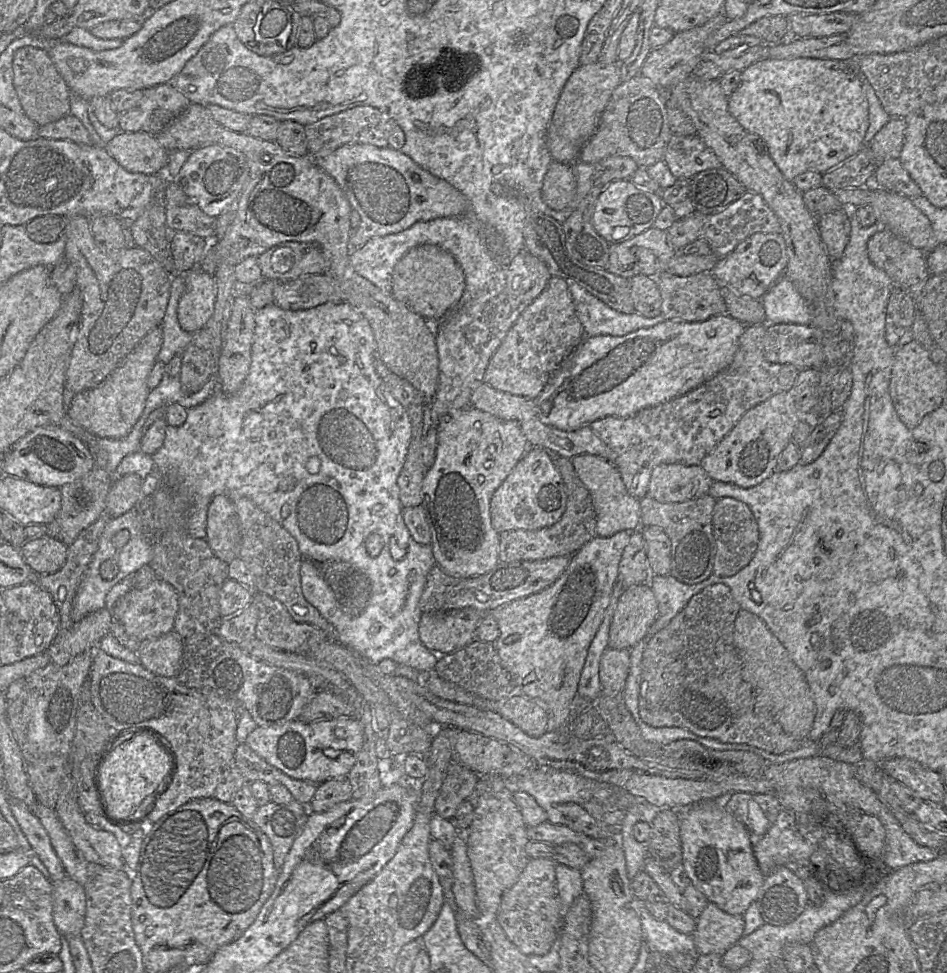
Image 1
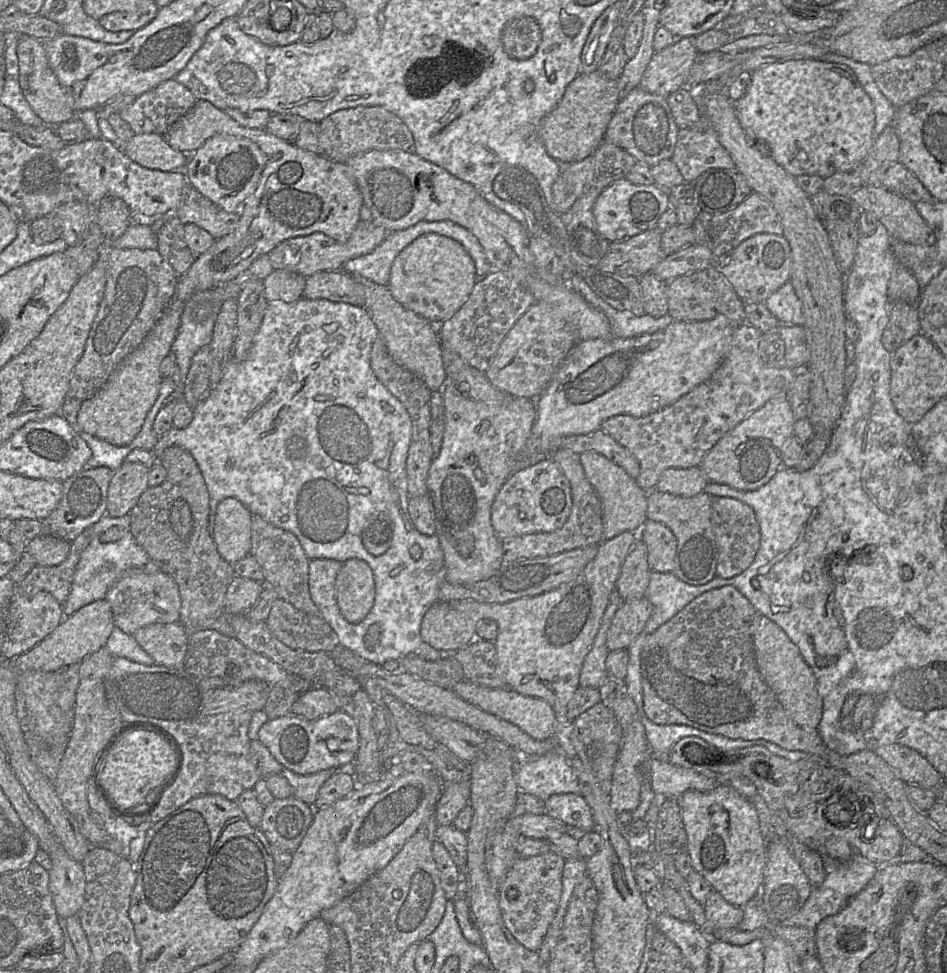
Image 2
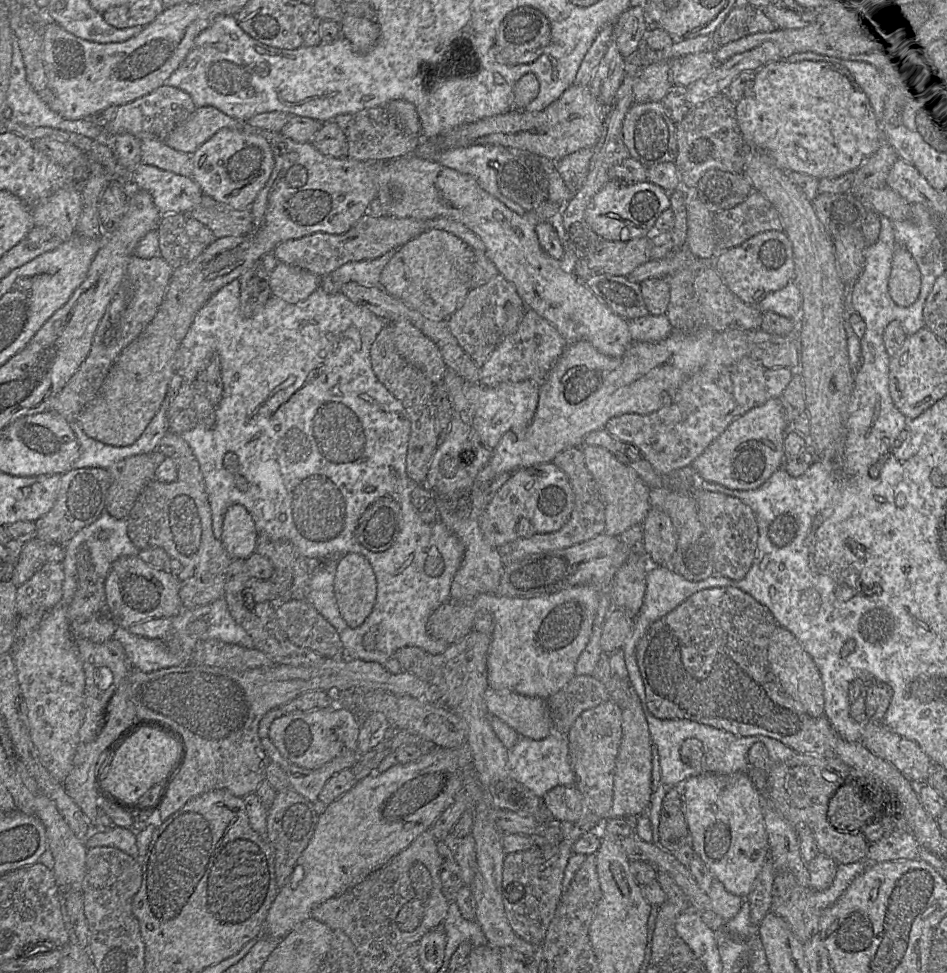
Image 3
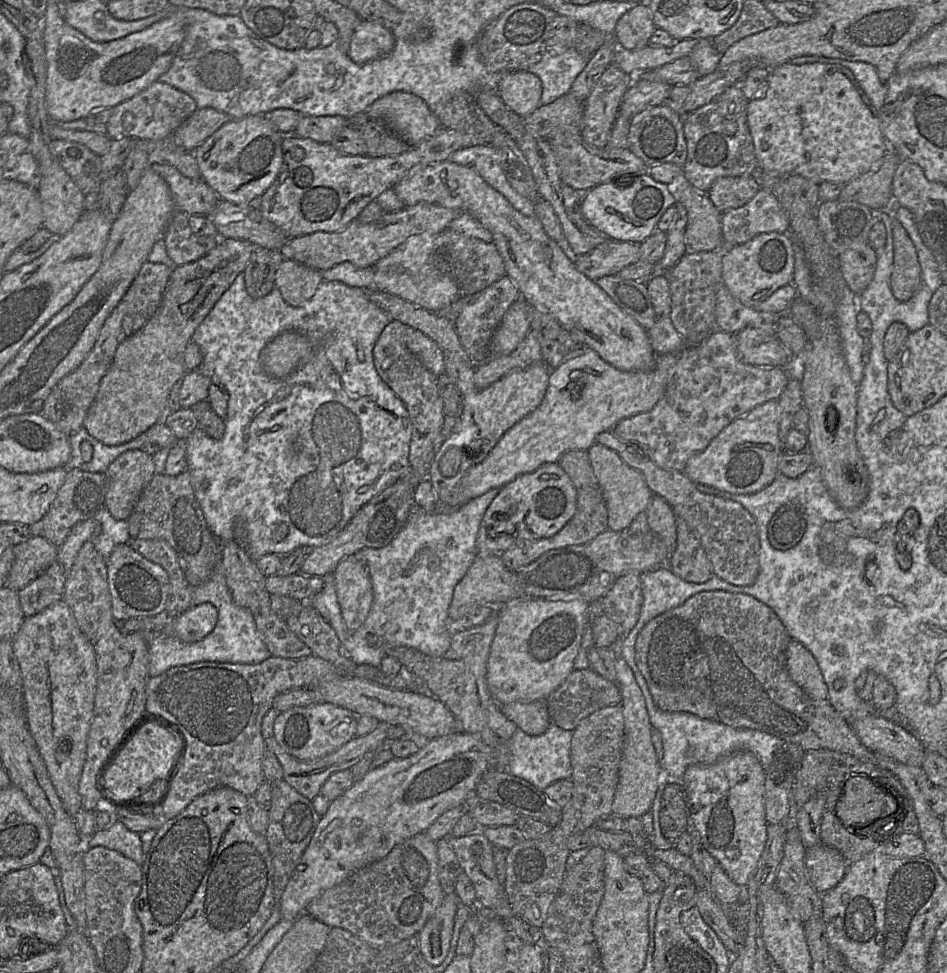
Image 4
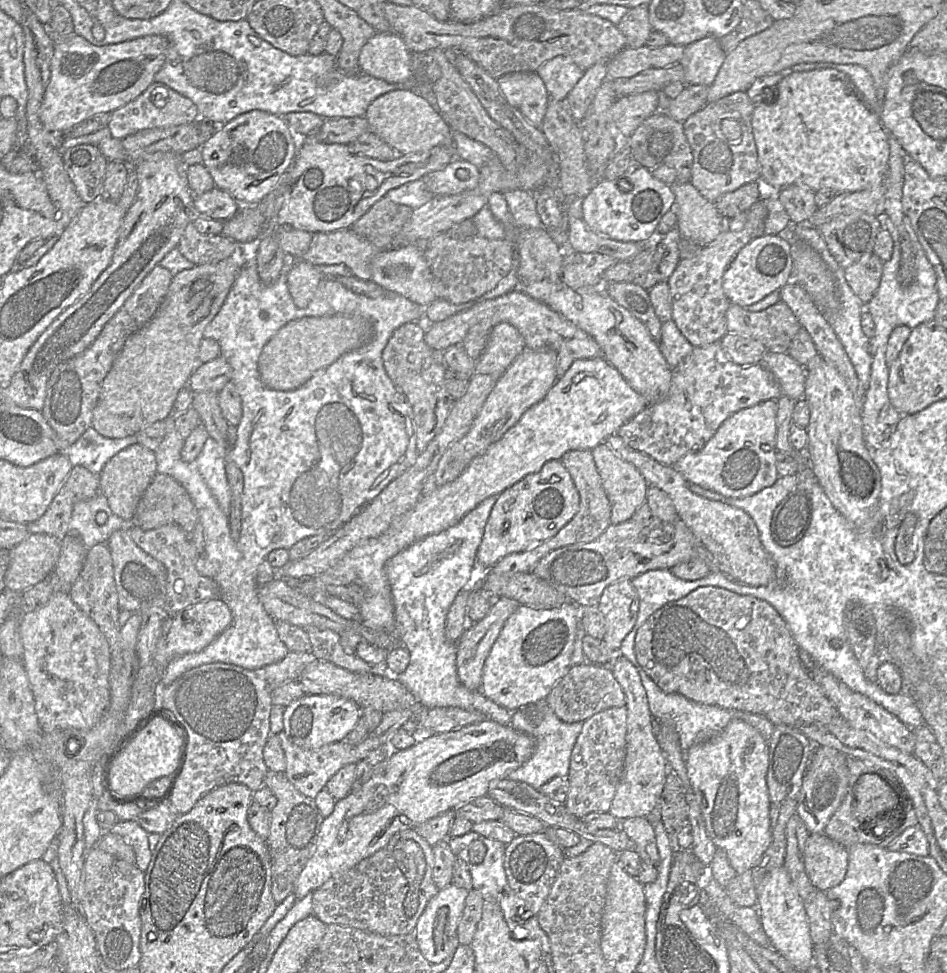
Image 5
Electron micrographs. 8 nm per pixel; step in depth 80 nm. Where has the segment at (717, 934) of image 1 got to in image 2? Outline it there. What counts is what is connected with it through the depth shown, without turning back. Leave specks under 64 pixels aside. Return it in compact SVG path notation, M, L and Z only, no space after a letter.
M711 889L705 904L704 912L706 927L700 927L703 933L712 941L713 934L722 929L737 929L743 919L743 908L727 902L722 895Z

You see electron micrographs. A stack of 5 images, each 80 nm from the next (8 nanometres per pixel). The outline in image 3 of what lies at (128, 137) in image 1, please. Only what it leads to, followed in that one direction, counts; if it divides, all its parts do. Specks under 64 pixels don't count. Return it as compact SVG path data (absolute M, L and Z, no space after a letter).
M141 140L141 163L190 178L193 173L191 154L171 148L165 140Z

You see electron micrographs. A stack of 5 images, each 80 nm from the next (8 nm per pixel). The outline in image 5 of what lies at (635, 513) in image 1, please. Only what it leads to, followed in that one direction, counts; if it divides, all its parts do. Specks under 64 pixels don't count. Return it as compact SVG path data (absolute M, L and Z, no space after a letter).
M605 442L597 445L591 452L603 489L610 501L611 524L620 524L629 520L635 510L646 502L648 483L634 465L619 457Z

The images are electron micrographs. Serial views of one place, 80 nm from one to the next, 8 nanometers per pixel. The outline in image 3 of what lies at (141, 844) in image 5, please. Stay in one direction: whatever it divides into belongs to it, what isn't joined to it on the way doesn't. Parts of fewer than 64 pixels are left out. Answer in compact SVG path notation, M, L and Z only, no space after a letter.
M111 826L109 829L93 829L85 840L87 849L113 847L138 859L137 835L129 828Z

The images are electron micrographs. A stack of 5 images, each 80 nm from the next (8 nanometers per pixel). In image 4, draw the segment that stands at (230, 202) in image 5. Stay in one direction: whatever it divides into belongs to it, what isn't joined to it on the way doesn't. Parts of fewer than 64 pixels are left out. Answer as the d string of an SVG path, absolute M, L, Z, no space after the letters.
M150 161L151 167L167 183L177 210L187 214L208 215L215 207L219 196L203 180L183 176L175 167Z

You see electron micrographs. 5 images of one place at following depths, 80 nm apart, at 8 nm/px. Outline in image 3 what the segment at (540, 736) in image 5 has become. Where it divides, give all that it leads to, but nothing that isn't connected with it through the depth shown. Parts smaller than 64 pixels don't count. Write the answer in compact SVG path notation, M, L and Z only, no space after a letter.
M556 730L541 740L520 736L508 750L508 761L510 776L542 798L555 786L575 783L575 775L569 760L567 738L565 734Z

